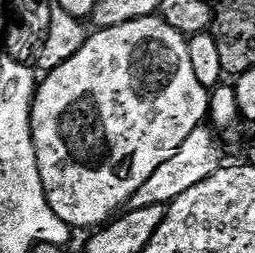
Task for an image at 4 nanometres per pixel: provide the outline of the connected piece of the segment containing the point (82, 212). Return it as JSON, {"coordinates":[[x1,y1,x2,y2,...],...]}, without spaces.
{"coordinates":[[153,16,143,18,142,20,130,20,126,24,118,24,114,28,106,28,105,30,96,30,89,33,86,44,82,44,82,48,78,48,78,52,74,52,74,56,70,56,70,60,66,60,66,64,58,64,58,68,47,71,43,75,44,83,35,87,36,99,32,105,32,135,34,136,34,152,38,156,38,172,42,176,42,188,46,192,46,200,50,204,50,208,58,216,58,220,62,220,69,228,76,226,92,226,88,228,99,228,109,221,113,216,119,215,131,203,132,198,138,192,138,188,142,188,142,184,146,184,146,180,150,180,150,176,161,164,166,164,166,160,170,160,170,156,174,156,174,152,178,152,178,148,182,148,182,140,186,140,186,136,190,136,190,132,194,132,199,126,205,125,206,119,210,114,210,90,198,80,198,76,194,76,194,64,190,64,190,52,188,51,188,38,178,33,174,28,170,28,170,24,166,24,163,18]]}

